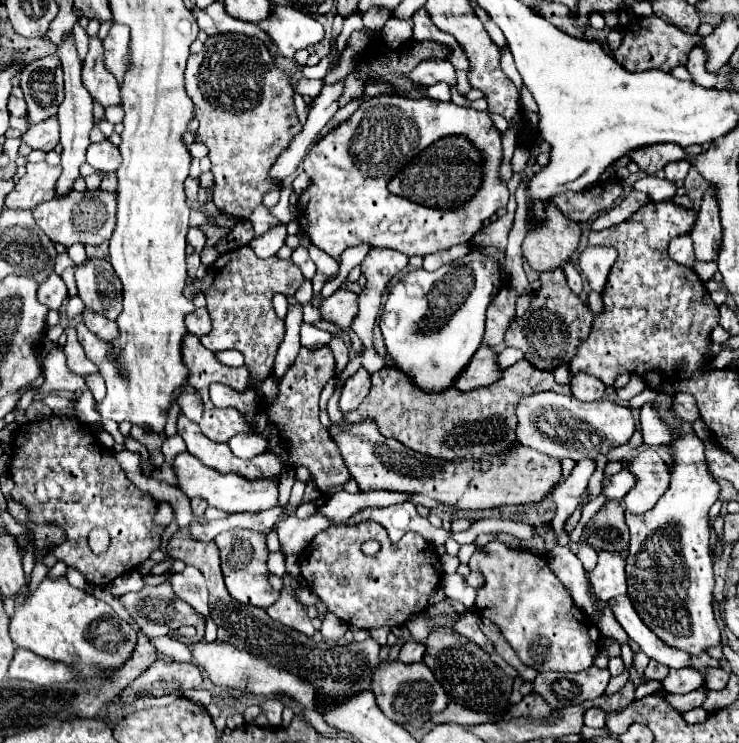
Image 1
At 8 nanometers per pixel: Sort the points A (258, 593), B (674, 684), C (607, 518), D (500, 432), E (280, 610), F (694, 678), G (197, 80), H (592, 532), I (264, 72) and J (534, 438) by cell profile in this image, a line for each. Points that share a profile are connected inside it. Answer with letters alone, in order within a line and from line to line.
A
B F
C H
D
E
G I
J

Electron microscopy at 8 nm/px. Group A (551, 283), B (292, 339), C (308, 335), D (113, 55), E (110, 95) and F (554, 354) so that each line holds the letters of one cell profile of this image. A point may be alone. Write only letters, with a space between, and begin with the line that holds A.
A F
B
C
D
E

